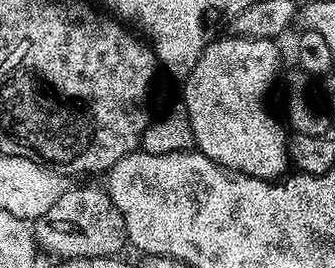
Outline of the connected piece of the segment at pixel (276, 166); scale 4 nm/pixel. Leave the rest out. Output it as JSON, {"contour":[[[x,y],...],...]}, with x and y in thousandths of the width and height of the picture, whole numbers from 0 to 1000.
{"contour":[[[684,123],[675,146],[660,142],[639,142],[633,160],[621,160],[600,187],[600,209],[588,216],[570,272],[546,302],[546,410],[570,451],[585,560],[603,563],[621,593],[678,638],[824,675],[869,623],[854,478],[842,448],[830,433],[827,448],[791,388],[791,366],[815,325],[815,291],[827,280],[827,246],[839,235],[839,205],[824,175],[830,164],[809,146],[734,146],[696,123]]]}

